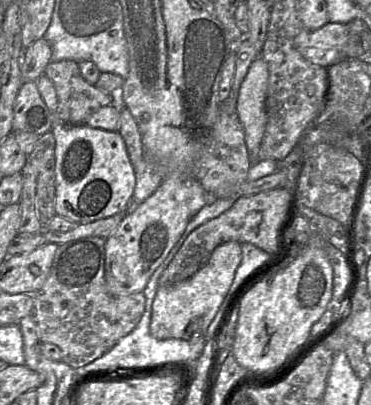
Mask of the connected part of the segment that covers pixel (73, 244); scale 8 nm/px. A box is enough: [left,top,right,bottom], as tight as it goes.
[33,236,145,369]

